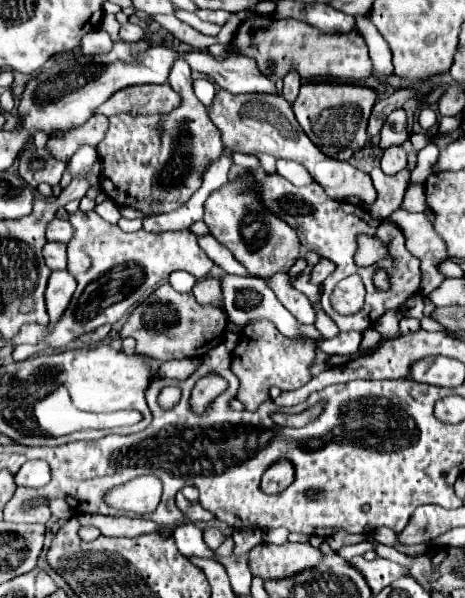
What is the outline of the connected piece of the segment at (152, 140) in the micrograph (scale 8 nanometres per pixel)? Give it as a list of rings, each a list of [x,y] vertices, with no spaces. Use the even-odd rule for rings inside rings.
[[[182,58],[174,60],[168,76],[168,84],[174,86],[174,90],[182,96],[182,106],[176,108],[174,114],[168,116],[114,114],[108,118],[106,136],[98,144],[98,158],[102,164],[102,174],[100,174],[102,190],[118,206],[132,206],[144,214],[162,214],[184,206],[202,184],[202,174],[206,170],[200,170],[200,166],[204,166],[204,158],[208,158],[208,166],[210,166],[224,150],[220,130],[212,124],[206,108],[194,96],[190,66]],[[160,122],[164,122],[164,134],[156,134],[156,126],[160,126]]]

